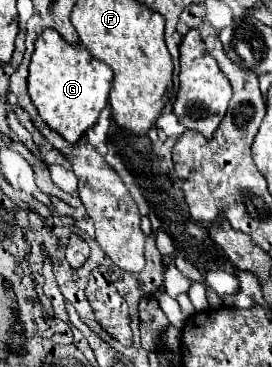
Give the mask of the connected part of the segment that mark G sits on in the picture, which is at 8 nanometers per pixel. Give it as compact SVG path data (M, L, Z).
M44 30L36 38L34 46L28 76L28 94L32 104L52 130L74 144L96 124L102 108L108 104L112 70L104 62L94 60L86 48L82 50L64 42L56 30Z

